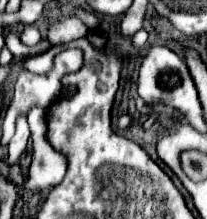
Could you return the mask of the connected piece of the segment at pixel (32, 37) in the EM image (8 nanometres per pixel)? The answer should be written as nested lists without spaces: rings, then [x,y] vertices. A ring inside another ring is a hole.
[[[26,24],[24,30],[22,30],[22,36],[20,36],[20,40],[22,40],[26,46],[38,44],[40,38],[42,38],[42,36],[40,36],[40,30],[38,30],[38,26],[34,26],[34,24]]]

